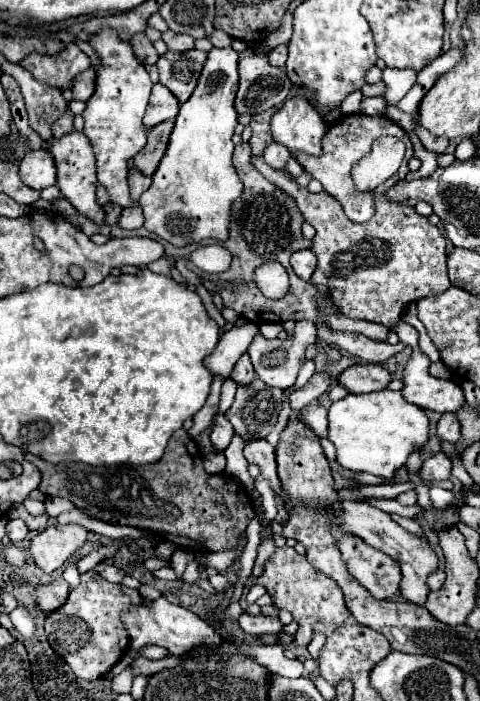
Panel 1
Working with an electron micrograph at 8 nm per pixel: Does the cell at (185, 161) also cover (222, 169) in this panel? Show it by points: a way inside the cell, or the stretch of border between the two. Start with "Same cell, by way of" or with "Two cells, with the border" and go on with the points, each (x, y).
Same cell, by way of (204, 157)

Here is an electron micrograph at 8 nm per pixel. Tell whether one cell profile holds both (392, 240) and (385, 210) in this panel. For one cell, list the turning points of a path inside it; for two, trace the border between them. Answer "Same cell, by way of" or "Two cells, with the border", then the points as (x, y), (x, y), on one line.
Same cell, by way of (390, 215)

